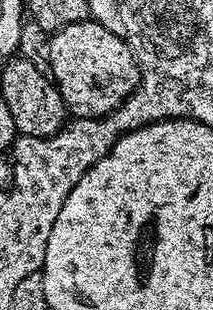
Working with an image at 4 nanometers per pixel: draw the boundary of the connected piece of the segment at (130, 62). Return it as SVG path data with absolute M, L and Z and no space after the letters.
M93 21L73 23L48 39L49 74L66 103L67 112L79 119L98 119L114 111L138 88L138 57L130 44Z

